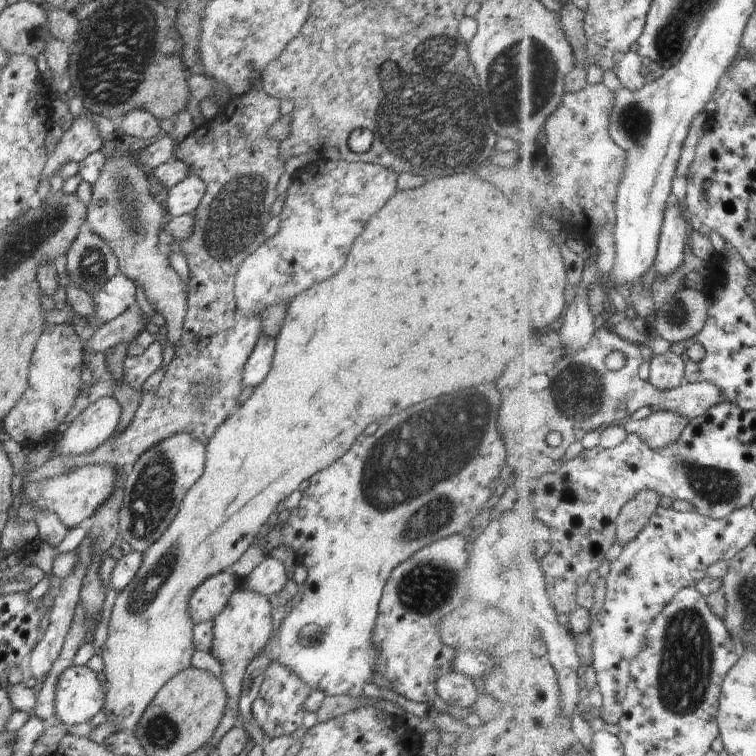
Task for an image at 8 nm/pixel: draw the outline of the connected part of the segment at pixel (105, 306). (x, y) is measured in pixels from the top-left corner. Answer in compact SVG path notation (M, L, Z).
M119 272L106 284L100 286L92 296L97 306L97 312L92 319L87 319L87 321L92 326L94 321L100 321L101 324L104 324L120 316L134 304L136 285L134 281Z

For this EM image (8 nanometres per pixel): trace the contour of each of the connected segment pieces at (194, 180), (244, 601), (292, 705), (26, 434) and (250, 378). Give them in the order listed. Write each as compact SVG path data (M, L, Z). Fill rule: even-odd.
M190 174L182 182L175 184L168 190L168 214L179 217L193 213L206 194L206 185L201 178Z
M238 588L230 596L224 610L213 618L213 643L211 653L220 662L221 676L225 691L227 692L227 705L223 717L213 732L210 742L215 746L228 730L240 726L237 722L238 700L241 694L242 678L246 666L254 660L265 648L272 637L272 610L275 606L274 599L266 598L258 593Z
M272 661L264 671L264 681L251 706L252 721L264 730L268 738L291 735L302 726L305 702L313 690L293 670L278 661Z
M46 324L44 332L39 336L38 342L31 354L31 363L29 366L29 390L18 399L14 408L3 418L3 430L10 434L11 439L23 447L28 440L35 440L38 444L43 442L44 438L51 436L57 431L58 425L64 422L66 414L78 398L82 389L87 386L81 379L83 363L83 353L85 344L76 334L72 324L50 325Z
M261 332L242 373L244 387L255 388L270 372L275 355L275 338Z

